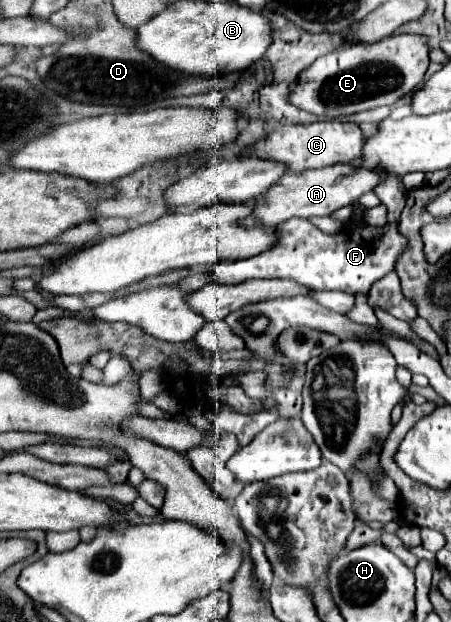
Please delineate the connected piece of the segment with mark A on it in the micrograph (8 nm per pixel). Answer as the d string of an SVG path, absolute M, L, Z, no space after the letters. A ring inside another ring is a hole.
M334 164L326 168L310 168L306 172L288 172L276 184L276 188L266 194L264 200L256 200L258 204L258 220L262 224L282 224L294 216L310 218L310 216L330 216L334 210L342 206L356 204L362 194L374 190L378 184L388 180L390 174L378 166L358 166L358 164Z

